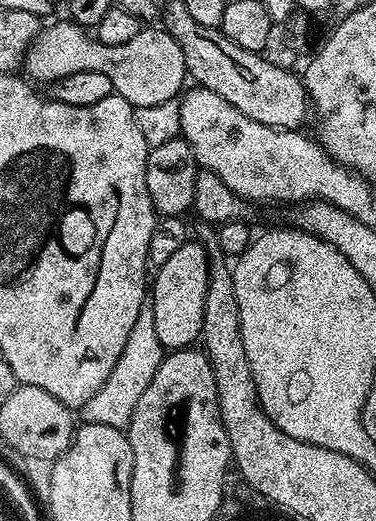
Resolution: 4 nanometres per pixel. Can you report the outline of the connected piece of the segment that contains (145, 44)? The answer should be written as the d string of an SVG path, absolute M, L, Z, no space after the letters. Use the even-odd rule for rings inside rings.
M70 19L63 20L52 24L50 27L45 26L25 53L25 72L27 69L41 83L57 81L59 78L65 78L66 75L76 74L78 71L99 71L110 79L113 92L126 99L136 110L175 100L183 90L182 85L188 77L185 56L182 54L182 47L179 47L178 41L166 29L144 27L134 35L134 38L130 39L129 43L104 44L97 41L83 26Z

